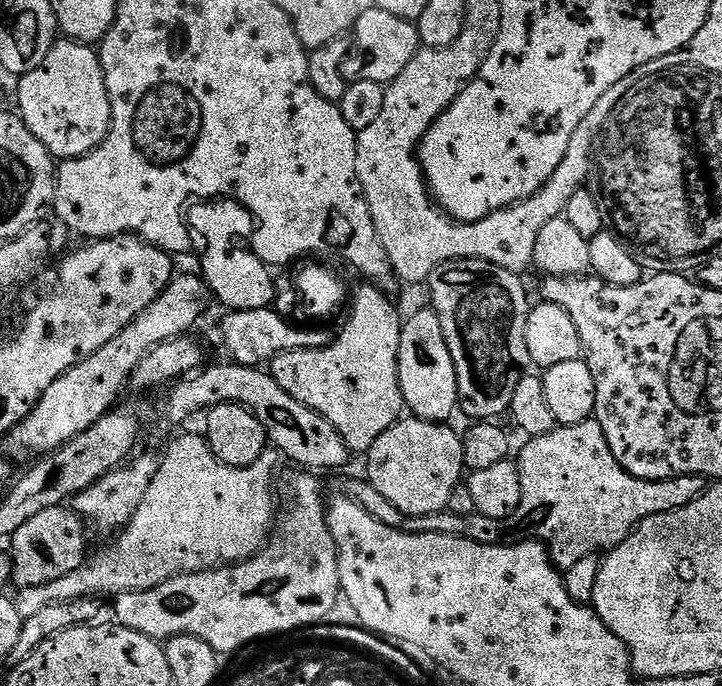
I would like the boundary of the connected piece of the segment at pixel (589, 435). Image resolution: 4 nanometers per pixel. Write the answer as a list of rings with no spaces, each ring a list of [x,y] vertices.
[[[595,418],[581,424],[557,426],[551,432],[531,437],[527,443],[524,453],[518,456],[522,502],[518,502],[518,510],[505,520],[459,516],[447,510],[429,516],[407,516],[386,502],[386,498],[367,482],[354,485],[350,495],[369,514],[382,518],[399,532],[446,534],[479,544],[539,540],[548,549],[553,564],[563,570],[582,558],[618,547],[646,518],[690,506],[706,487],[702,476],[679,476],[669,480],[634,478],[620,465],[618,458],[610,454],[610,442],[606,442],[606,434],[602,434],[602,426]]]

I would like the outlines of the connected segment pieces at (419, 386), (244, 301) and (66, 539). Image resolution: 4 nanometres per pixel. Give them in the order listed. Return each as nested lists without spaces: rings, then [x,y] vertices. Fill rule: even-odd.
[[[431,306],[418,309],[409,320],[407,317],[403,321],[398,350],[398,382],[402,390],[405,409],[415,419],[428,420],[431,424],[442,424],[451,421],[452,415],[457,415],[460,395],[458,394],[458,378],[454,374],[454,358],[450,358],[450,350],[446,346],[446,334],[442,334],[442,322],[438,322],[438,314]]]
[[[217,198],[214,200],[205,200],[196,202],[187,209],[186,219],[189,229],[197,237],[200,236],[208,245],[204,248],[204,272],[202,279],[208,286],[209,293],[216,296],[225,304],[225,309],[241,312],[242,310],[262,310],[263,308],[273,307],[275,298],[276,282],[269,265],[263,264],[257,256],[254,255],[247,247],[240,248],[240,232],[245,234],[251,233],[254,228],[254,221],[251,212],[243,208],[237,200],[231,198]]]
[[[68,506],[42,510],[42,514],[34,514],[30,522],[18,526],[16,533],[10,537],[11,583],[17,589],[37,588],[80,571],[85,567],[84,551],[88,548],[84,541],[84,528],[86,529],[85,521]]]

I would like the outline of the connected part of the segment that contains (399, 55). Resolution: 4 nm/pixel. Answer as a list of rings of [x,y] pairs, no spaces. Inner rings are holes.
[[[371,10],[365,14],[357,15],[354,25],[354,39],[352,40],[352,50],[348,54],[348,59],[344,62],[344,79],[351,82],[353,80],[365,80],[366,82],[378,82],[385,86],[392,83],[410,66],[410,62],[420,51],[420,29],[415,23],[407,22],[402,18],[394,18],[394,14],[386,14],[379,10]]]

